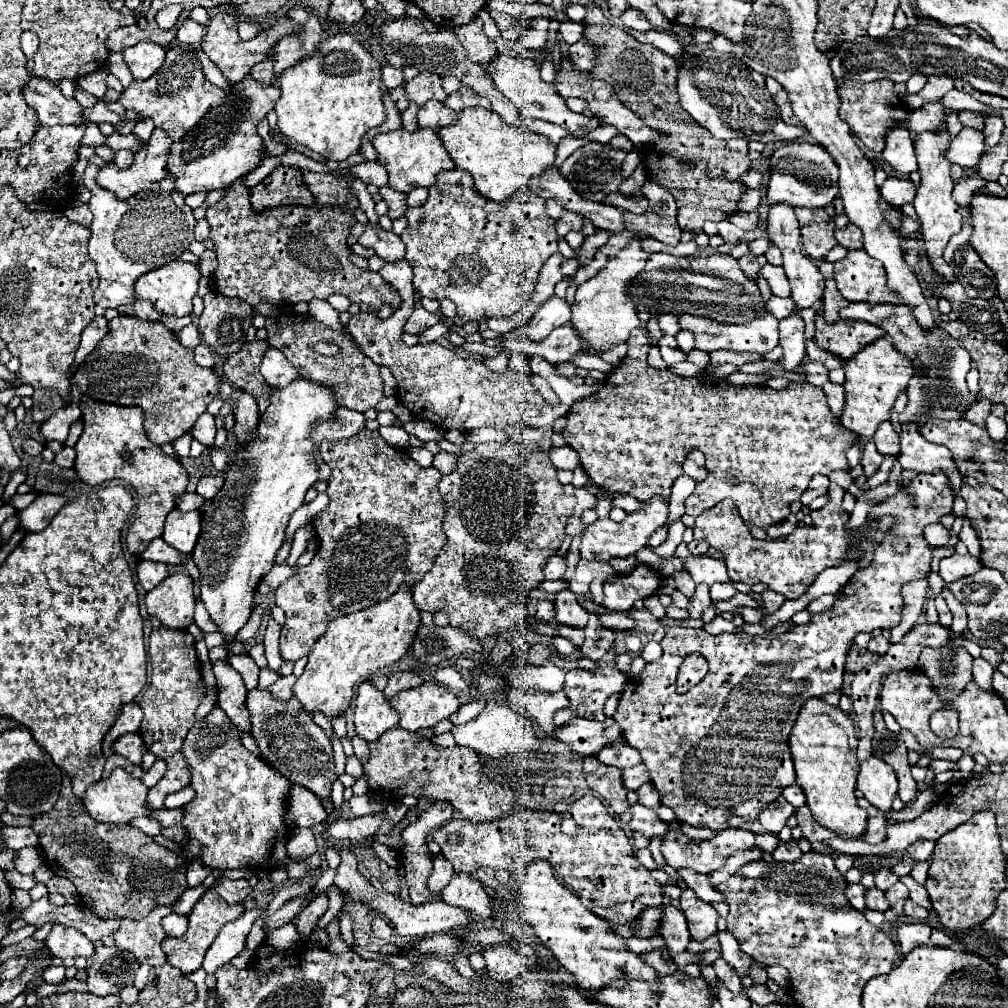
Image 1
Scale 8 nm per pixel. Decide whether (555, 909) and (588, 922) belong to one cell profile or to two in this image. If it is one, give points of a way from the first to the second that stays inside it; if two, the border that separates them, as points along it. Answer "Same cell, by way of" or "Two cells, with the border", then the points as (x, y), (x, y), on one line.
Same cell, by way of (572, 919)

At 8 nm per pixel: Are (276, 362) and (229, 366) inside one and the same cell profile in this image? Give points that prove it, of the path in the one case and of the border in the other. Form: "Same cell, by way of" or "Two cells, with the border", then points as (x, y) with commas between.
Two cells, with the border (269, 347), (263, 356), (260, 371), (266, 383), (273, 388)

